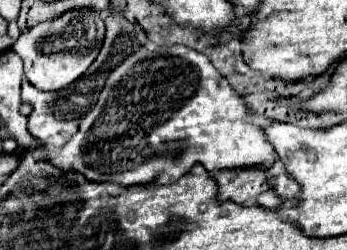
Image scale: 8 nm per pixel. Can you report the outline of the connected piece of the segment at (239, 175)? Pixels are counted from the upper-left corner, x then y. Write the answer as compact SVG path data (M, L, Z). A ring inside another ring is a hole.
M263 169L219 171L211 179L219 187L219 201L235 201L237 205L245 205L269 189Z

